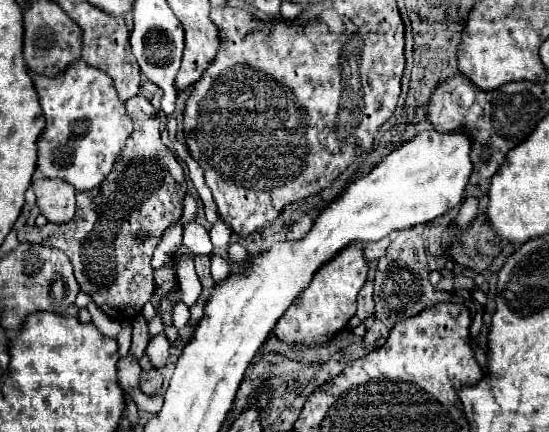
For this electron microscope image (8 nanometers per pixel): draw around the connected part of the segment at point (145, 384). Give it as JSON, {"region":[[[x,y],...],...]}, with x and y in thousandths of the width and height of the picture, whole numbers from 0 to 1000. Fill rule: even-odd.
{"region":[[[262,859],[255,868],[255,900],[262,912],[284,912],[297,889],[295,868],[286,868],[286,861]]]}

